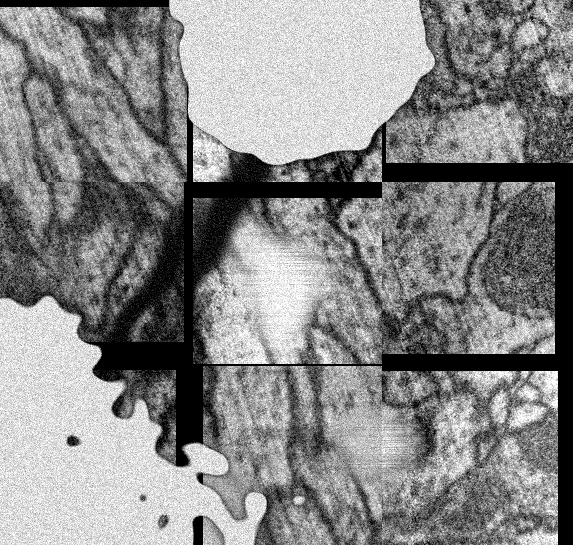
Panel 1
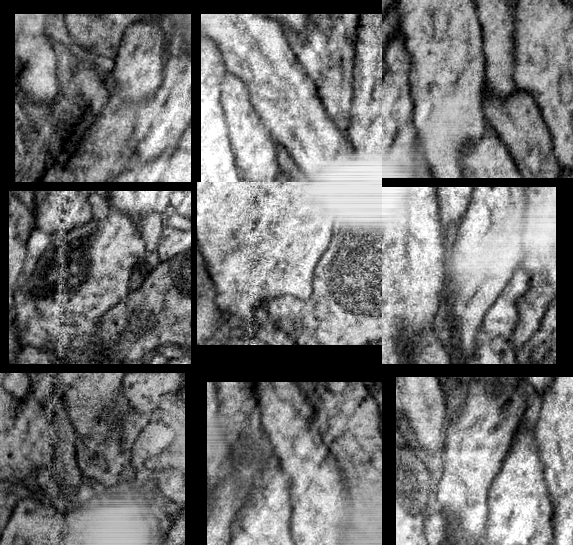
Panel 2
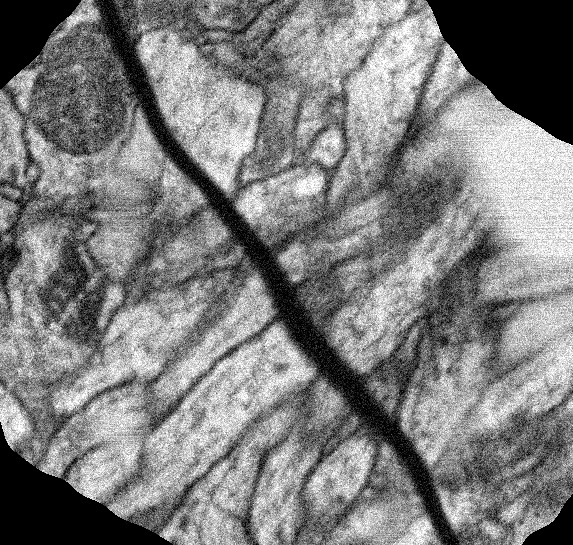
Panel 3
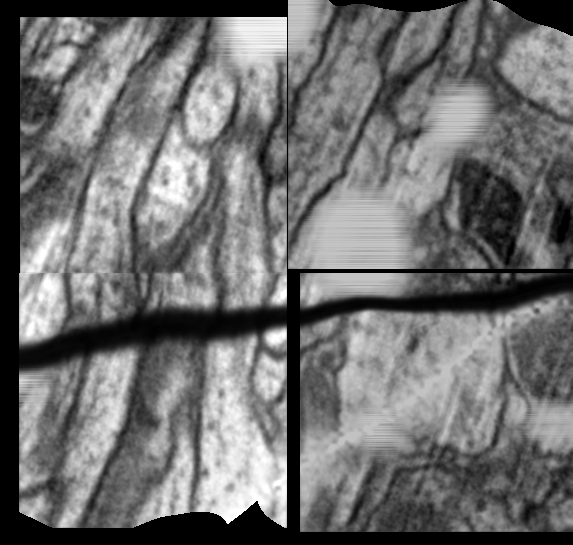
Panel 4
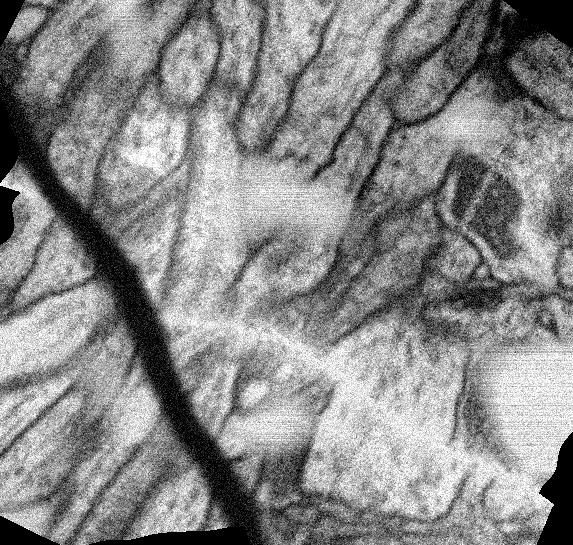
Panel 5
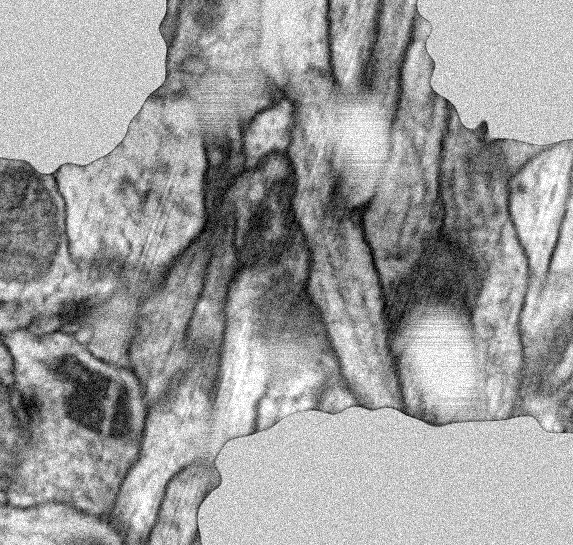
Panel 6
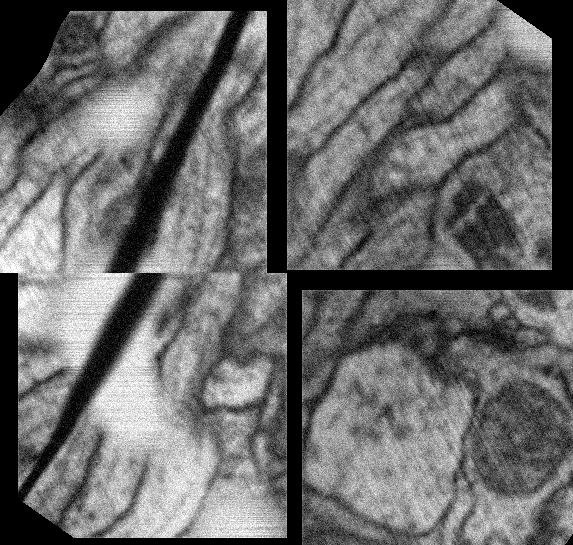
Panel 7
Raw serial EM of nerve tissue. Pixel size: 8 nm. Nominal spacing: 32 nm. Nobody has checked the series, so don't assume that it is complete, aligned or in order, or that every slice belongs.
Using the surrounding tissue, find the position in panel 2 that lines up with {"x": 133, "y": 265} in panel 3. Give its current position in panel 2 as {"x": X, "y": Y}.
{"x": 42, "y": 207}

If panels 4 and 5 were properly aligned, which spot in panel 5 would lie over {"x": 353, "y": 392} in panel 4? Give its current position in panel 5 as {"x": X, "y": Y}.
{"x": 326, "y": 438}

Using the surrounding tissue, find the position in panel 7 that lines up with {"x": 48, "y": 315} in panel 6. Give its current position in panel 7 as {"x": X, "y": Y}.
{"x": 525, "y": 344}

